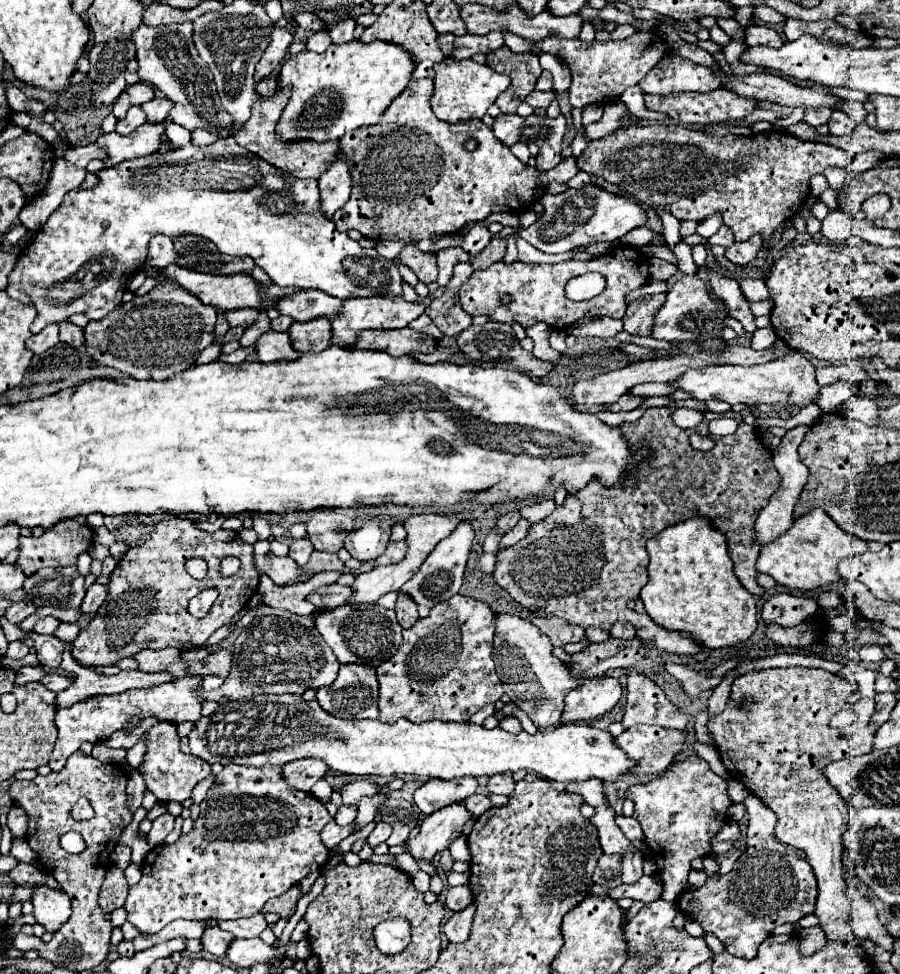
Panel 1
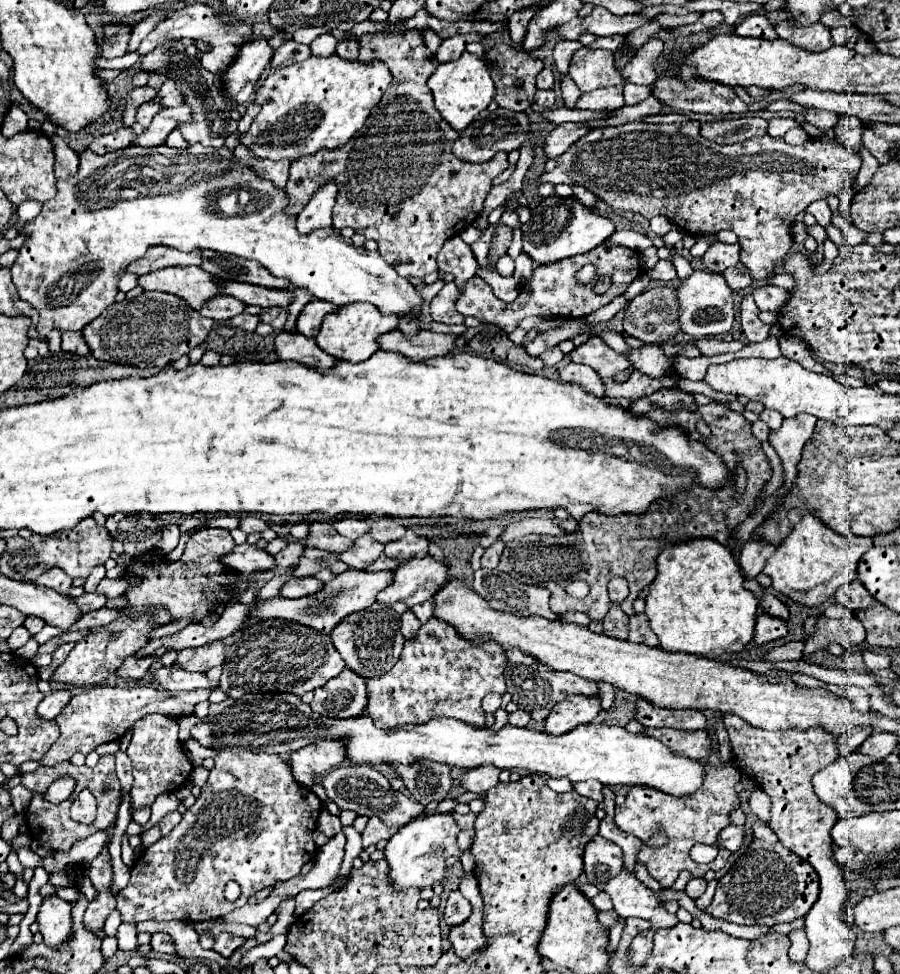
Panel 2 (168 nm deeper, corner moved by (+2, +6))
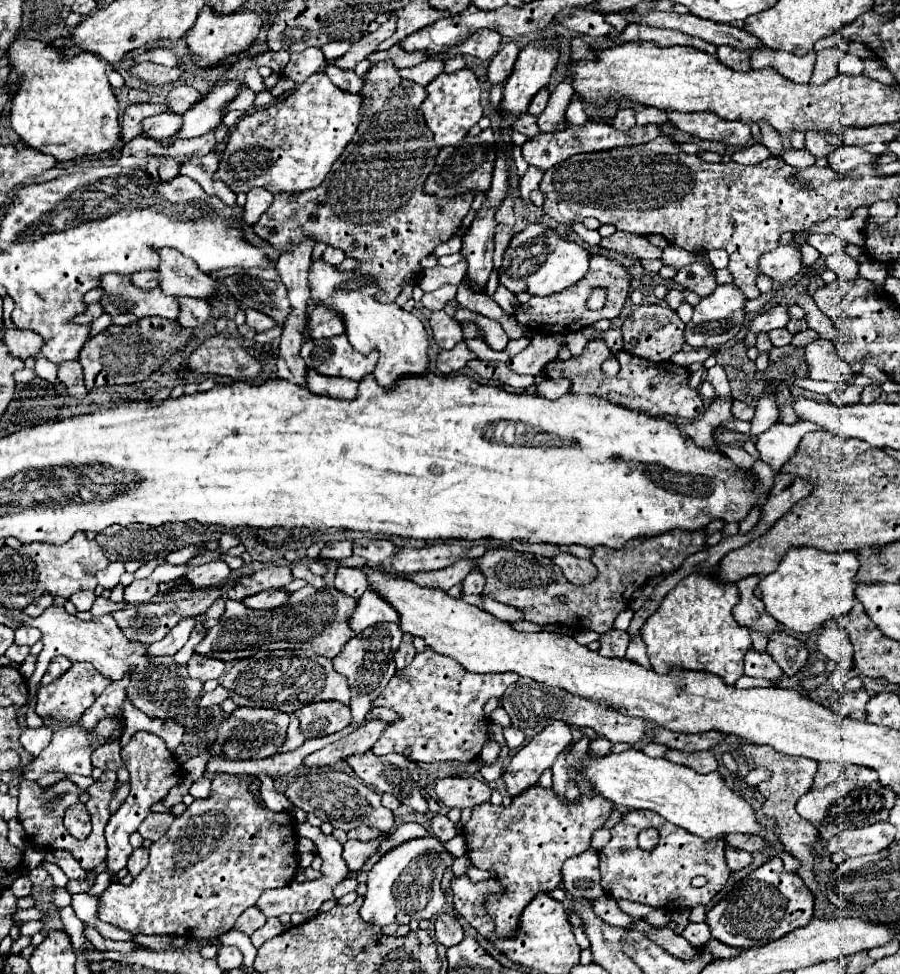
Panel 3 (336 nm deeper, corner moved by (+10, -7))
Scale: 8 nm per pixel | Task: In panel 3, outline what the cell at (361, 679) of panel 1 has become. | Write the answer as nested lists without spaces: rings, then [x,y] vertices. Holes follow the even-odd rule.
[[[339,701],[309,703],[297,709],[295,717],[301,723],[301,733],[305,739],[315,739],[315,737],[337,733],[351,723],[351,711]]]

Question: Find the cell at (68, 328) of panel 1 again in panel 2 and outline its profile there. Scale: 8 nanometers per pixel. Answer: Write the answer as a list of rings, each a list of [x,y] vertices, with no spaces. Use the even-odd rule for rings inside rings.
[[[67,330],[63,332],[63,342],[61,342],[61,348],[65,352],[75,352],[75,354],[89,354],[89,346],[85,344],[83,340],[83,334],[81,332],[73,332],[73,330]]]

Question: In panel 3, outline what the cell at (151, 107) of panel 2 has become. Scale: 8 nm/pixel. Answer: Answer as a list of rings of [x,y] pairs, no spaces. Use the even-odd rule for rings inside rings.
[[[167,111],[167,113],[145,119],[143,121],[143,131],[145,131],[147,137],[163,139],[163,137],[171,137],[173,133],[177,133],[177,129],[181,129],[181,125],[183,125],[181,115]]]

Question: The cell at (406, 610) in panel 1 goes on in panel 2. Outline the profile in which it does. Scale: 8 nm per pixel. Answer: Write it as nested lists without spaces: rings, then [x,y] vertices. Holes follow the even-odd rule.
[[[407,610],[407,612],[401,614],[401,634],[405,638],[413,638],[415,632],[419,630],[419,626],[421,626],[421,622],[417,620],[417,616],[411,610]]]

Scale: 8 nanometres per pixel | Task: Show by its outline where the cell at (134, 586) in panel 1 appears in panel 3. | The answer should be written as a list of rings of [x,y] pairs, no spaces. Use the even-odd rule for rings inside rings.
[[[73,663],[71,669],[65,675],[61,675],[57,681],[39,687],[35,713],[41,719],[53,717],[57,721],[77,721],[85,713],[85,709],[89,709],[93,705],[93,701],[101,695],[101,691],[109,683],[111,681],[105,679],[101,673],[97,673],[97,669],[93,669],[93,665],[89,665],[89,663]]]

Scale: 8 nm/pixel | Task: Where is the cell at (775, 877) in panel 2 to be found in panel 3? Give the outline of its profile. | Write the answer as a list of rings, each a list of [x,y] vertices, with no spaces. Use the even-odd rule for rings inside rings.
[[[773,857],[753,871],[753,881],[741,881],[727,897],[707,911],[711,935],[729,947],[757,947],[781,939],[793,929],[805,927],[813,915],[813,893],[799,875],[787,873],[783,861]]]

